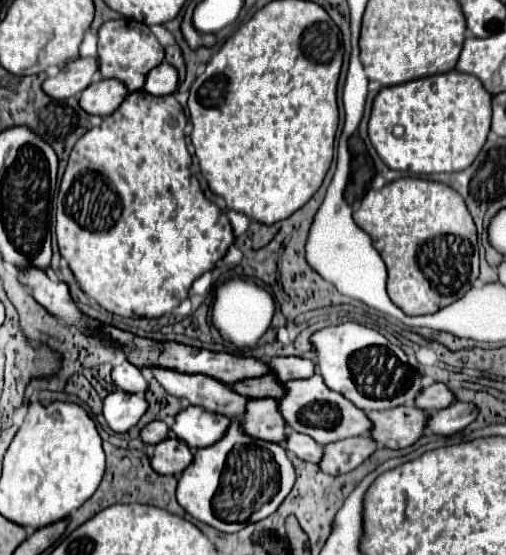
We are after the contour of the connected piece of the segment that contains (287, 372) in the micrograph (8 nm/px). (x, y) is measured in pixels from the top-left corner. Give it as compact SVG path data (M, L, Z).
M273 357L269 361L269 373L281 383L289 379L307 379L313 375L313 371L313 361L301 357Z

